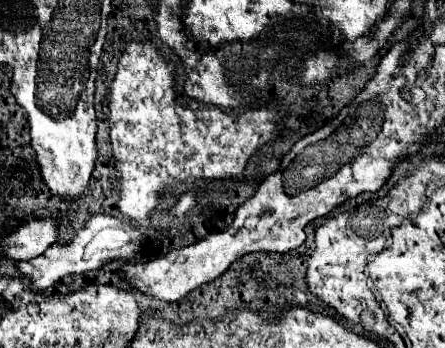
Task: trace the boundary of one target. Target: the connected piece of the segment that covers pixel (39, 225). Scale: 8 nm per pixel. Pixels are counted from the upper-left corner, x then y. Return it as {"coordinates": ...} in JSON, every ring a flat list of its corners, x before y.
{"coordinates":[[61,213,27,221,21,225,15,233,5,237,3,241,3,255,15,259,15,261,27,261,33,257,39,257,45,249,49,249,61,229]]}

